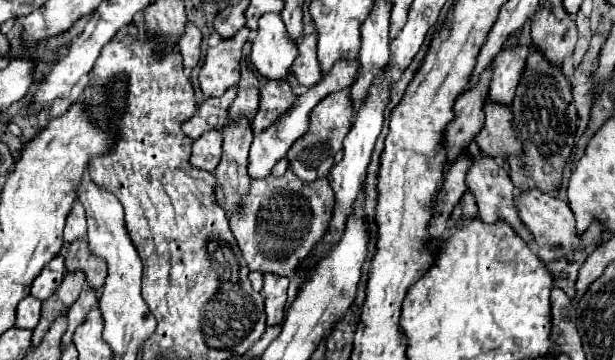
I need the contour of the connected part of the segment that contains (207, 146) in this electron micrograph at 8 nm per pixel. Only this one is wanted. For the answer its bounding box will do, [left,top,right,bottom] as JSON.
[190,131,222,171]

